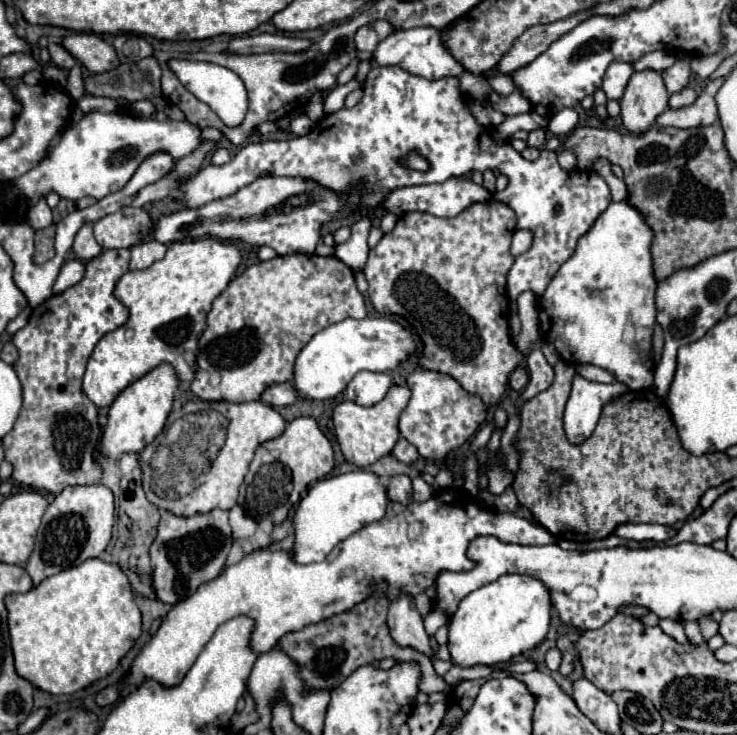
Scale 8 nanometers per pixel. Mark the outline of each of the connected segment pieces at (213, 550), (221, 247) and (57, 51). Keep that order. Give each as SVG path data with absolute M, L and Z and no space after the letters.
M213 509L209 513L197 513L193 517L177 517L169 511L163 511L157 539L149 551L157 599L175 605L191 597L201 583L215 579L223 571L229 549L231 549L231 527L227 511Z
M203 237L195 241L175 241L169 245L167 255L161 261L153 263L143 271L127 271L115 287L115 297L129 309L131 317L123 327L107 333L93 349L93 355L87 363L87 371L83 377L83 391L87 393L87 397L97 407L109 407L125 387L129 387L131 383L135 383L161 363L169 363L183 383L191 383L193 373L197 371L197 355L195 355L197 339L205 331L207 313L211 309L213 299L225 291L239 263L241 263L241 251L233 243L219 241L213 237Z
M49 43L49 55L51 55L51 61L59 67L59 69L65 69L69 71L73 65L75 65L75 59L69 51L65 51L61 45L57 43Z

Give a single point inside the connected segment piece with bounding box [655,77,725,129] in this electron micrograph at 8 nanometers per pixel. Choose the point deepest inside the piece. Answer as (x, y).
(703, 112)

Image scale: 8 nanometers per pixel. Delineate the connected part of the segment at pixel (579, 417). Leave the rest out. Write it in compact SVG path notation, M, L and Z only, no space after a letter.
M575 375L573 389L567 399L565 415L563 415L565 433L567 433L569 443L579 445L585 439L589 439L597 427L603 407L627 391L629 387L623 383L605 385L605 383L589 381L581 375Z

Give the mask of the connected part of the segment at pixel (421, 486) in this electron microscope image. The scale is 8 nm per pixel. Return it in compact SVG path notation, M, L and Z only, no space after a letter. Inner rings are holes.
M413 477L413 501L421 503L433 497L433 489L423 481L423 477Z

